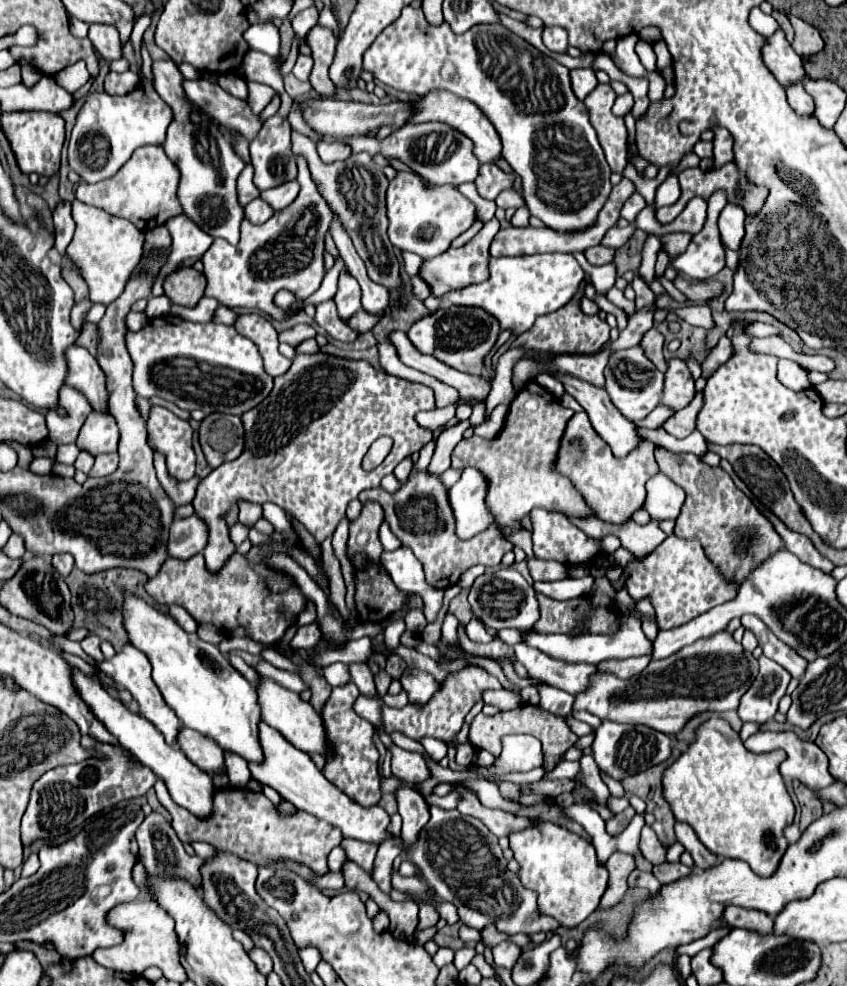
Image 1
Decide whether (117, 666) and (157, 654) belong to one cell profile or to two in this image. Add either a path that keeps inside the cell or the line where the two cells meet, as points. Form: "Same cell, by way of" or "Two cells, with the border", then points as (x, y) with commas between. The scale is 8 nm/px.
Two cells, with the border (129, 642), (148, 657), (151, 665), (152, 679), (158, 686), (167, 706), (180, 719), (181, 725)

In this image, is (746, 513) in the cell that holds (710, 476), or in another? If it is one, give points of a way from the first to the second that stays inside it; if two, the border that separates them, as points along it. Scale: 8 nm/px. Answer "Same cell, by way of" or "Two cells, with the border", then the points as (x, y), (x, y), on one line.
Same cell, by way of (722, 516)

